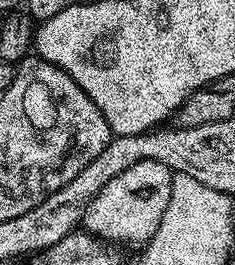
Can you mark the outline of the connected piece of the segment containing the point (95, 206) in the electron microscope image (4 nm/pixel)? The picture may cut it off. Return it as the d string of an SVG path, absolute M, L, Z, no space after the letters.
M132 163L128 171L116 175L116 179L108 179L108 183L100 187L96 199L92 199L82 217L85 232L119 247L146 246L152 235L156 235L156 227L160 227L160 219L164 219L164 211L168 211L173 178L174 174L168 167L164 167L164 163Z

